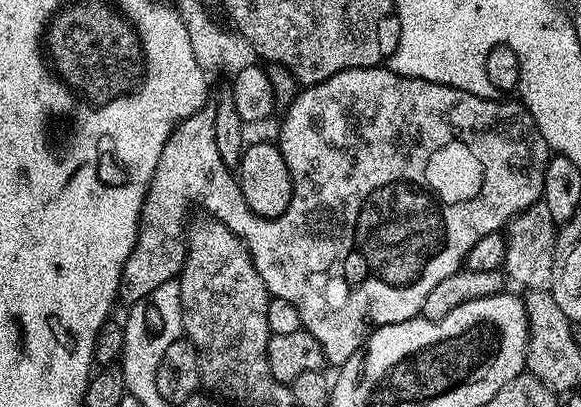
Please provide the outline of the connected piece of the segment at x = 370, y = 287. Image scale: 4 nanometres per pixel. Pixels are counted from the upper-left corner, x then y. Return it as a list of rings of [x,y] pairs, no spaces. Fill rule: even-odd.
[[[382,64],[341,70],[339,74],[332,75],[325,82],[299,89],[296,100],[284,112],[286,123],[283,124],[278,138],[276,137],[276,144],[284,156],[284,164],[288,164],[288,172],[292,176],[294,185],[292,200],[278,218],[259,218],[248,208],[248,204],[242,199],[242,190],[238,186],[237,177],[232,173],[231,167],[226,166],[224,160],[220,160],[220,151],[216,148],[214,107],[210,104],[202,106],[192,117],[185,118],[175,126],[160,152],[156,172],[150,181],[150,190],[142,205],[138,243],[128,256],[124,264],[124,272],[120,276],[119,299],[123,303],[128,302],[127,304],[144,302],[150,294],[162,289],[164,284],[181,275],[182,266],[186,263],[187,244],[184,230],[182,234],[182,209],[192,205],[193,202],[202,202],[203,208],[210,213],[207,215],[222,222],[246,245],[246,251],[250,254],[256,272],[260,272],[260,280],[264,280],[270,297],[288,300],[288,304],[292,304],[292,308],[296,308],[296,312],[300,314],[302,329],[307,330],[309,334],[317,334],[320,348],[324,348],[327,363],[331,367],[334,365],[334,368],[341,368],[366,343],[366,339],[370,337],[373,330],[419,317],[424,308],[424,299],[432,293],[432,288],[436,288],[440,280],[463,269],[466,257],[481,237],[501,231],[520,212],[524,212],[532,204],[543,201],[545,168],[546,163],[552,157],[552,151],[547,146],[544,136],[538,131],[536,120],[521,101],[493,102],[492,98],[472,96],[468,92],[457,90],[454,86],[445,86],[439,82],[406,78]],[[361,174],[375,174],[374,214],[370,214],[370,198],[366,195],[361,180],[358,179]],[[346,306],[358,306],[358,326],[338,326],[350,318],[350,310]]]

